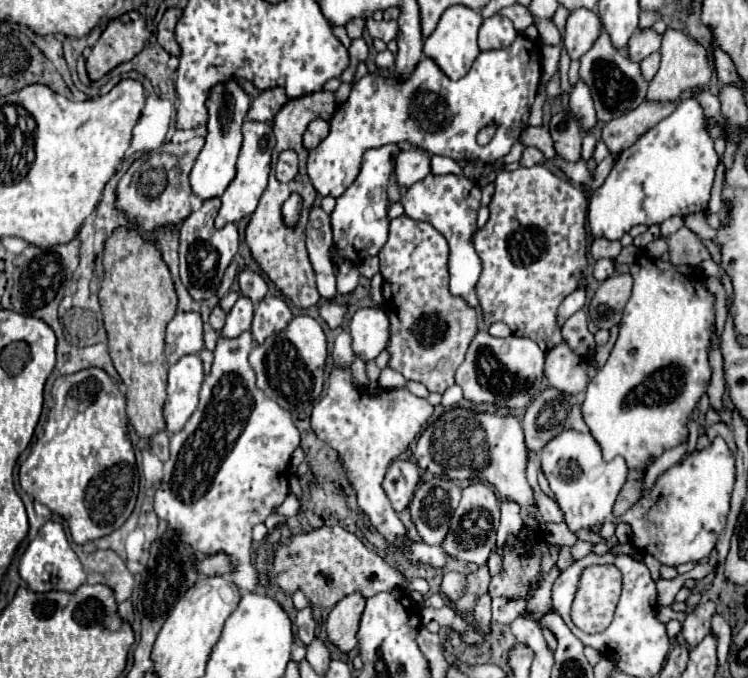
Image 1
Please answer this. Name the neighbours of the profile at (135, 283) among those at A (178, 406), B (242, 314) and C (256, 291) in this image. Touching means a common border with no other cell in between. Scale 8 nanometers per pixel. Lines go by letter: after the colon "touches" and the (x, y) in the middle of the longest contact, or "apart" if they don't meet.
A: touches (165, 398)
B: apart
C: apart

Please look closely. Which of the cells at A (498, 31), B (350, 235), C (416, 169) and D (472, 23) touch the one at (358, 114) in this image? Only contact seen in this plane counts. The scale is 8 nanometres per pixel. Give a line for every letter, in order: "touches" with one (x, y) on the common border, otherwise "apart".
A: touches (502, 46)
B: touches (360, 165)
C: touches (420, 149)
D: touches (444, 72)

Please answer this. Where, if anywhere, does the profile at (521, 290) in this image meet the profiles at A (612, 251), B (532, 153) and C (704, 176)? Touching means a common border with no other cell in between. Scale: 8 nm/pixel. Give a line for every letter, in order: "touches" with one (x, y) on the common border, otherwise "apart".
A: touches (588, 247)
B: touches (532, 165)
C: touches (587, 216)

